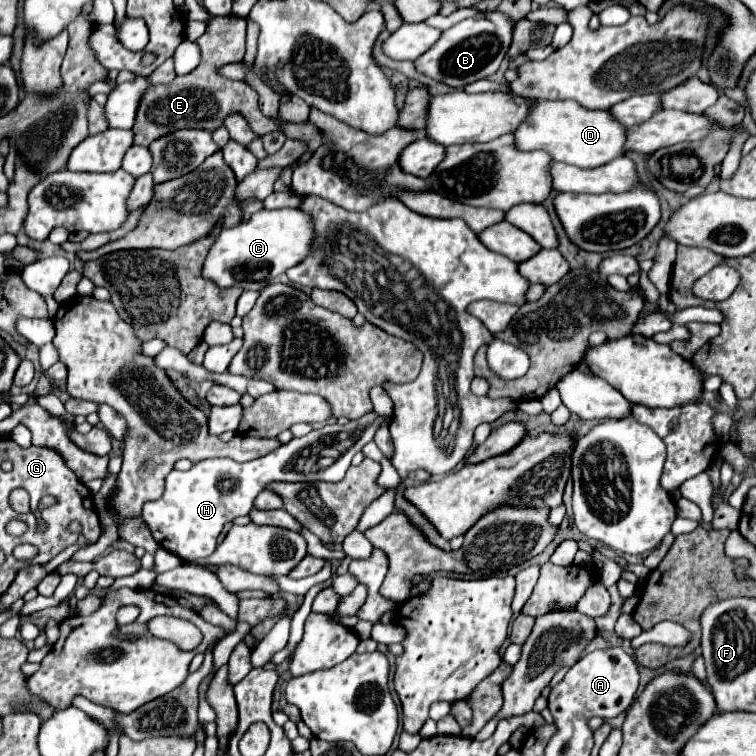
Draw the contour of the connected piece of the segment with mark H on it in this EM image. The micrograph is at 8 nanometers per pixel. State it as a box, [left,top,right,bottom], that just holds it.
[142,410,390,560]

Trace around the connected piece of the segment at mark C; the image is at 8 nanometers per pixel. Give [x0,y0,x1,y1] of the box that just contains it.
[204,208,312,290]

